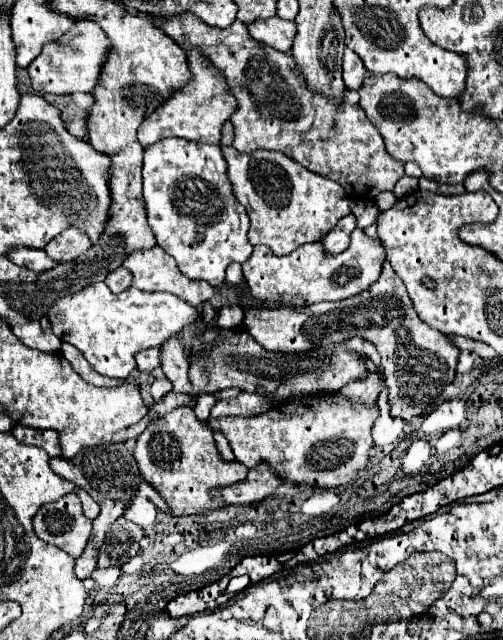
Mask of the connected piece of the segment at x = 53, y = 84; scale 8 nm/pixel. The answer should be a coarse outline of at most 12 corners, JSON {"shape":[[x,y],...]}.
{"shape":[[91,19],[27,67],[37,93],[93,93],[111,39]]}

